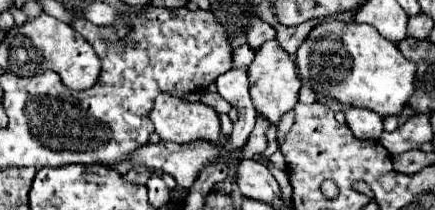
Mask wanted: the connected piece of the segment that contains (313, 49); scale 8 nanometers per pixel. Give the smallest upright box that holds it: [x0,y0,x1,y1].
[295,23,415,117]

